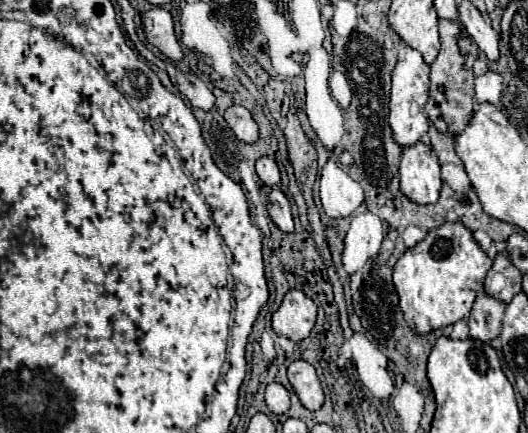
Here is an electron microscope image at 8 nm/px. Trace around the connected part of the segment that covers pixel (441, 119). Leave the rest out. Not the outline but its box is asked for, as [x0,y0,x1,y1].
[425,21,475,137]

